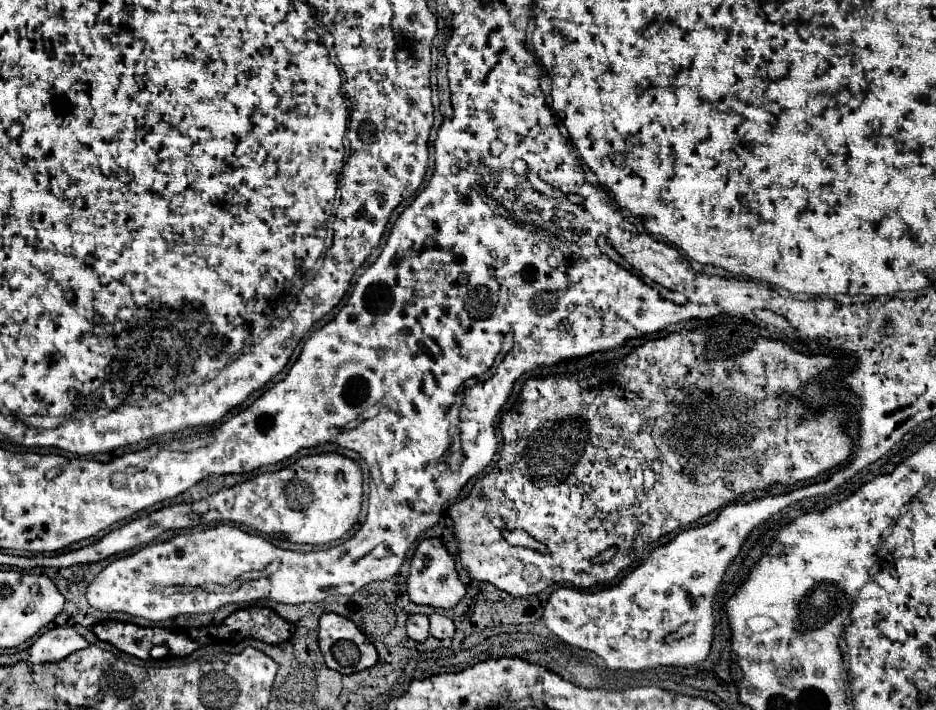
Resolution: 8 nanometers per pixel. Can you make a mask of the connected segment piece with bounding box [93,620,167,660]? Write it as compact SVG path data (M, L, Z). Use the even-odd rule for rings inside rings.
M101 622L93 626L93 632L99 640L113 644L121 652L137 656L141 660L151 660L151 648L159 644L167 644L167 636L163 628L143 628L135 624L123 622Z

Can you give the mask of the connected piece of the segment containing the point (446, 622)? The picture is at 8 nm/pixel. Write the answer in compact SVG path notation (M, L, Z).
M431 614L429 620L431 620L431 636L435 636L435 638L439 638L439 640L443 640L443 638L453 638L455 626L453 626L453 622L451 622L447 616Z

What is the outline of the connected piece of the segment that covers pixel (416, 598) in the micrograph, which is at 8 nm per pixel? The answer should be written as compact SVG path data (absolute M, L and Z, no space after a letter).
M425 538L417 546L417 550L411 558L407 592L415 604L427 604L433 608L453 608L465 596L467 590L455 570L455 558L439 538Z

